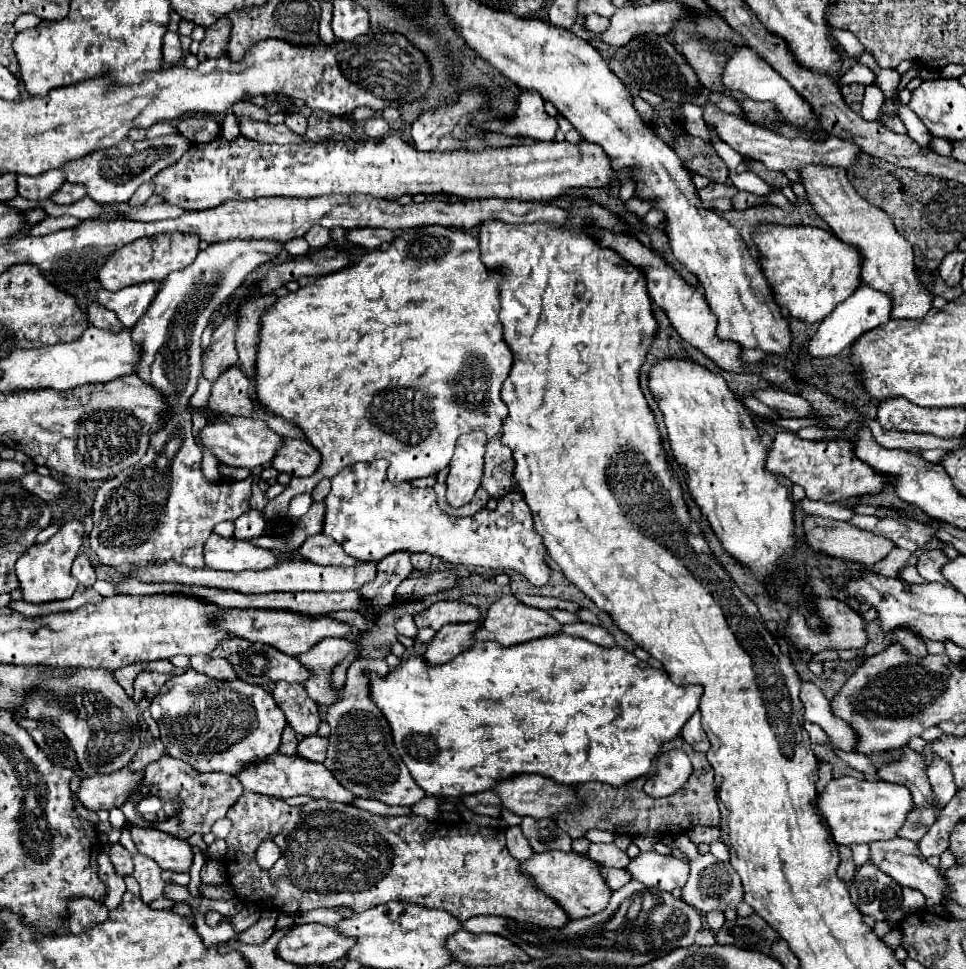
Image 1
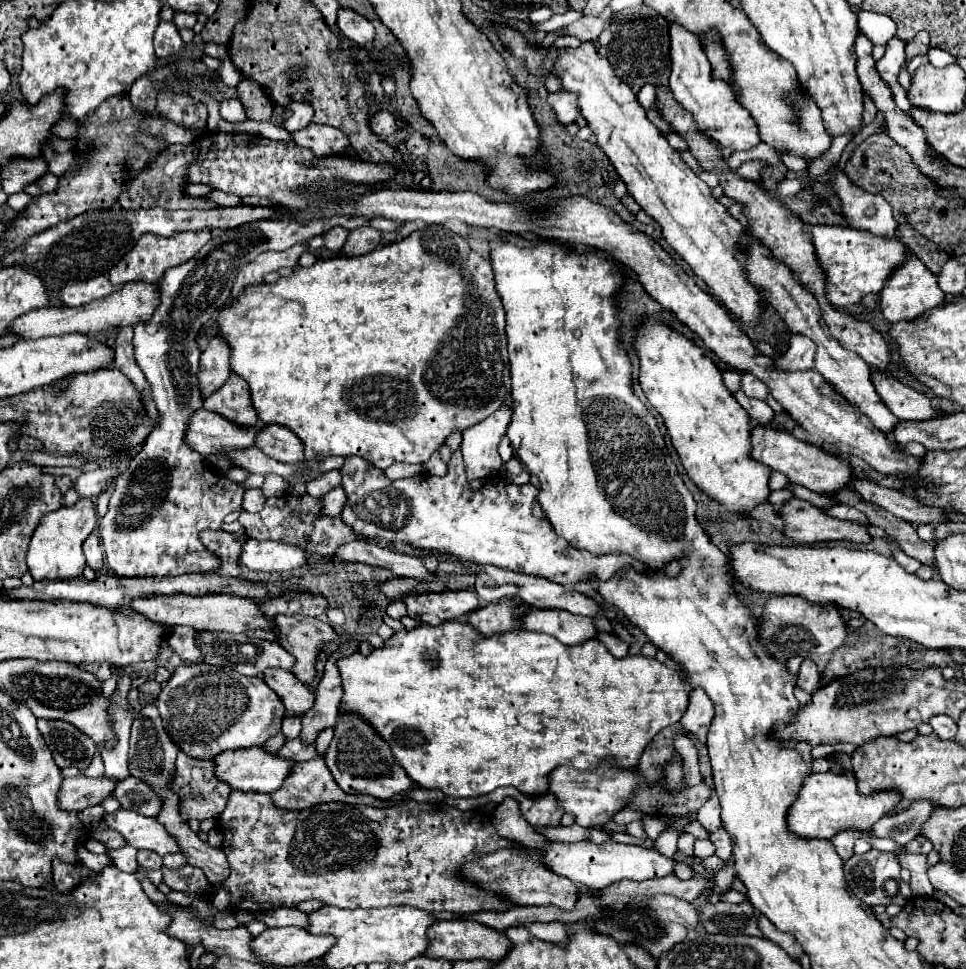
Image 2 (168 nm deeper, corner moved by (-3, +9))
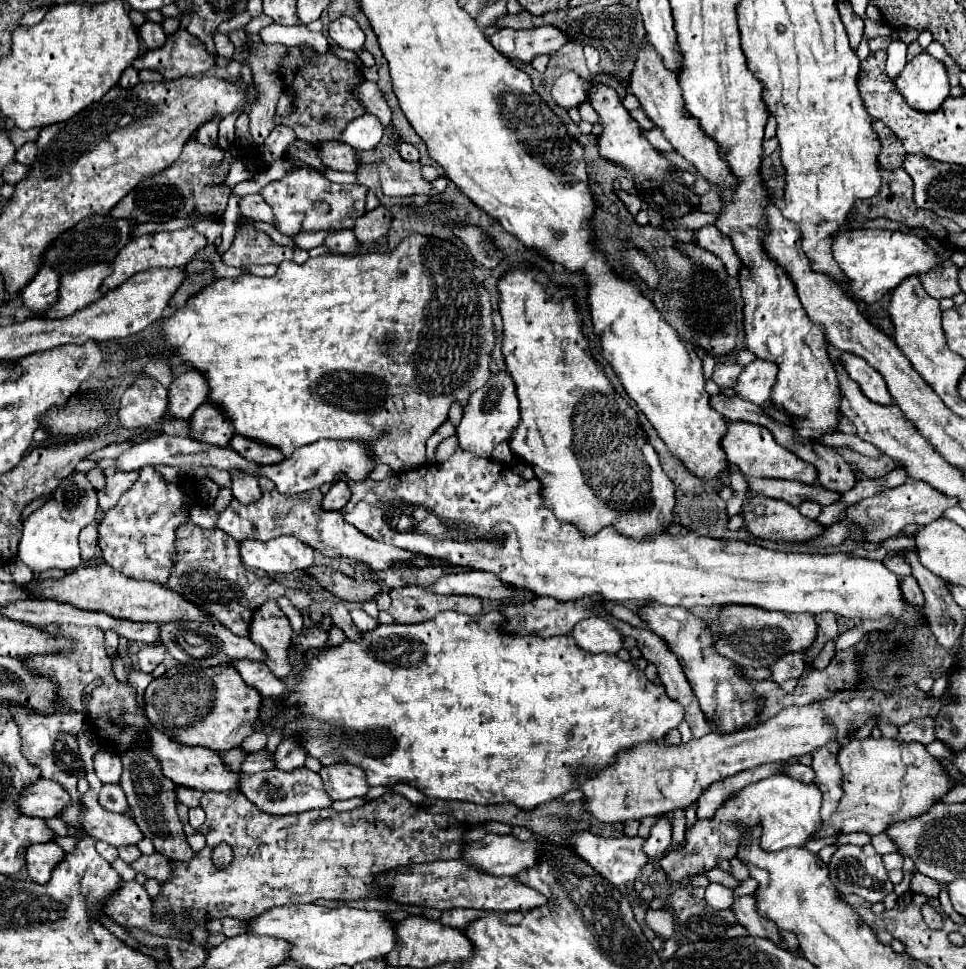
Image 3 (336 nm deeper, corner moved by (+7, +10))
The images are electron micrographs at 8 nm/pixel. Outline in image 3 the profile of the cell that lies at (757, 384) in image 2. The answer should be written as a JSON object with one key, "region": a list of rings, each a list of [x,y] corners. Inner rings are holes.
{"region":[[[723,361],[715,365],[711,379],[719,385],[719,387],[733,387],[733,381],[737,379],[737,375],[741,373],[741,365],[733,363],[733,361]]]}

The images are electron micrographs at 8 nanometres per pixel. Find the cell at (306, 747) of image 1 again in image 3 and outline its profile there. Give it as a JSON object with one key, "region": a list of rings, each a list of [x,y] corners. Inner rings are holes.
{"region":[[[261,749],[261,751],[249,753],[249,755],[245,757],[245,761],[243,761],[243,765],[241,765],[241,773],[247,773],[247,775],[251,775],[251,773],[261,773],[261,771],[273,769],[273,765],[275,765],[273,755],[269,755],[265,749]]]}

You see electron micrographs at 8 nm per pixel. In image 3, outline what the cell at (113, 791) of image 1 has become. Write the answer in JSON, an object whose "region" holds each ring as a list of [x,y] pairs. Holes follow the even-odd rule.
{"region":[[[39,779],[25,787],[19,797],[19,811],[27,817],[51,819],[61,813],[61,809],[69,805],[69,795],[49,779]]]}

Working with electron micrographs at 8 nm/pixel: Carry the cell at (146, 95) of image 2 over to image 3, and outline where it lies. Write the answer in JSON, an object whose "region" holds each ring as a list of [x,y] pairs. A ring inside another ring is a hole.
{"region":[[[127,67],[123,73],[121,73],[121,79],[119,79],[119,85],[121,87],[127,87],[131,89],[133,85],[139,83],[139,75],[137,75],[137,69],[135,67]]]}

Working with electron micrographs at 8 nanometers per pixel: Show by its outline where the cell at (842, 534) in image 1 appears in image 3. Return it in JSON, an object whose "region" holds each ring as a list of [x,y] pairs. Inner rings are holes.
{"region":[[[753,495],[743,503],[745,529],[759,537],[771,541],[791,541],[803,543],[819,537],[823,527],[797,513],[797,507],[785,505],[785,501],[773,501],[765,495]]]}

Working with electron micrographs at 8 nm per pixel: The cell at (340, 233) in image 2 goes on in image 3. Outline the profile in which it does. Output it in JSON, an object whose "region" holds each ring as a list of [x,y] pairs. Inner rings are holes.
{"region":[[[337,231],[325,239],[325,245],[331,253],[357,253],[359,241],[353,231]]]}

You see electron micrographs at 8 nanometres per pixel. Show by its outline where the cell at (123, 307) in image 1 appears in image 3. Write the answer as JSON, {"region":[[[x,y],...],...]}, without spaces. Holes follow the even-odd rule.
{"region":[[[43,265],[35,279],[23,289],[21,299],[27,307],[35,311],[49,309],[57,301],[57,289],[59,289],[59,275],[53,273],[49,265]]]}

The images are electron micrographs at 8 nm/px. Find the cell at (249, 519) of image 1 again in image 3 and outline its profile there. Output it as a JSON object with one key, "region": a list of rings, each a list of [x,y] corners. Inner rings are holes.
{"region":[[[233,469],[231,471],[231,491],[241,503],[249,505],[261,497],[259,477],[253,473],[241,471],[241,469]]]}

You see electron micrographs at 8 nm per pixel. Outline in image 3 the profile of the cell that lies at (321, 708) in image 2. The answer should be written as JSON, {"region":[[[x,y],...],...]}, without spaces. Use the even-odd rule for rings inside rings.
{"region":[[[281,741],[277,751],[275,751],[275,767],[281,771],[295,771],[305,765],[305,753],[293,745],[293,741]]]}

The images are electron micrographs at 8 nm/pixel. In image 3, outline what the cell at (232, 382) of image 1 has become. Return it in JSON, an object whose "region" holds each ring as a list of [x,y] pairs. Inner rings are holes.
{"region":[[[203,403],[197,407],[197,411],[189,419],[189,429],[191,429],[191,439],[209,443],[215,447],[227,447],[229,439],[233,437],[233,425],[213,409],[213,405]]]}

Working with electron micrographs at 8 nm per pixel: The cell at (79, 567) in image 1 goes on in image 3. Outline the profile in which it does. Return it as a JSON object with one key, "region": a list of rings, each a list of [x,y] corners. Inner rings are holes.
{"region":[[[93,521],[91,525],[87,525],[83,531],[81,531],[81,537],[79,537],[79,545],[81,545],[81,557],[85,561],[93,559],[95,551],[97,551],[97,543],[99,543],[99,531],[97,531],[97,521]]]}

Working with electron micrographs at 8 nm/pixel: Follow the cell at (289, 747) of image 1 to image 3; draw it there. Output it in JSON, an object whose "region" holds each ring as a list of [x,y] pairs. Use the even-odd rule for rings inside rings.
{"region":[[[231,749],[231,751],[221,751],[219,755],[221,755],[223,763],[225,763],[225,765],[229,765],[229,769],[231,769],[231,771],[237,771],[237,769],[241,767],[241,761],[245,759],[245,753],[241,753],[239,749]]]}

